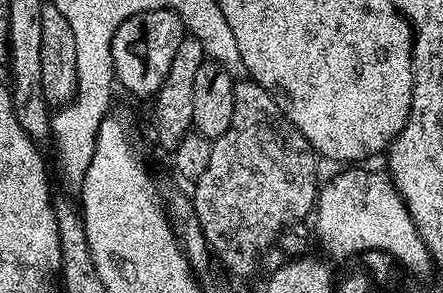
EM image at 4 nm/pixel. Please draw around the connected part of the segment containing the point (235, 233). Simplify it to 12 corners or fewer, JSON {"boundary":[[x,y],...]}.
{"boundary":[[235,80],[193,182],[213,260],[250,277],[313,214],[314,148]]}

